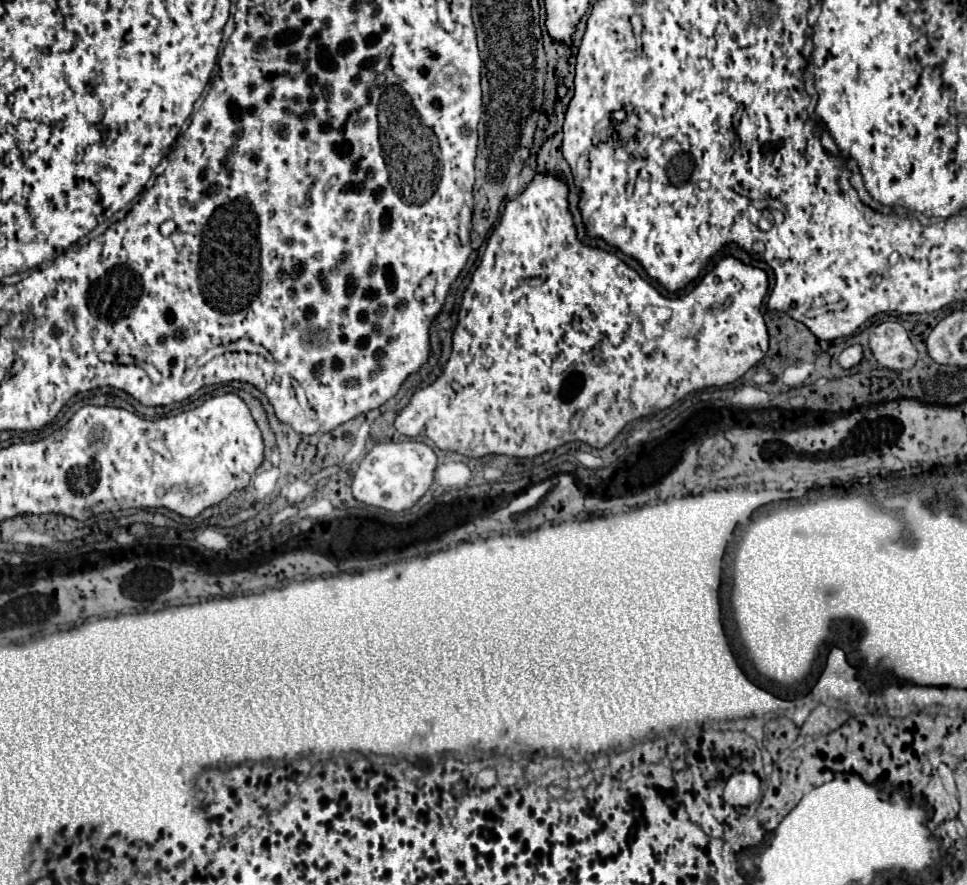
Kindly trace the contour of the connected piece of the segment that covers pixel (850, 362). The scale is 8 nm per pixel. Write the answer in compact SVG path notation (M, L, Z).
M859 344L849 346L849 348L845 348L845 350L841 352L841 356L839 356L839 364L841 364L843 368L853 368L855 364L861 362L861 354L863 354L863 348L861 348Z

